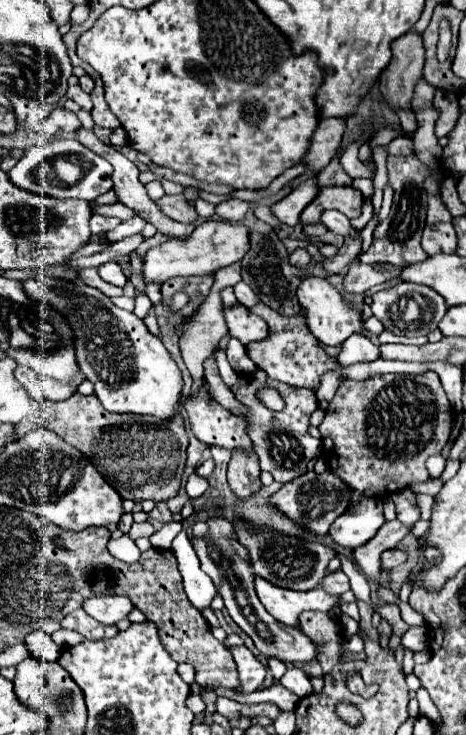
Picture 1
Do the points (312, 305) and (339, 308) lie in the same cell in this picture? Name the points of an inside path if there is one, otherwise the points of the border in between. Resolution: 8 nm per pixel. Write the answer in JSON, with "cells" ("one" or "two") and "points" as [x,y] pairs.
{"cells":"one","points":[[325,307]]}

